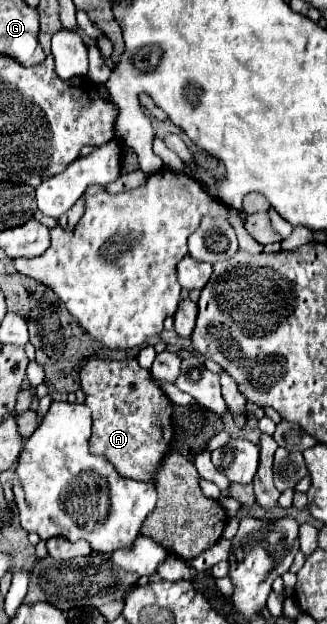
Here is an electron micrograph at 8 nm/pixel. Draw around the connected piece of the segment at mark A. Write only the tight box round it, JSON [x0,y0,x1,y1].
[79,359,173,483]

